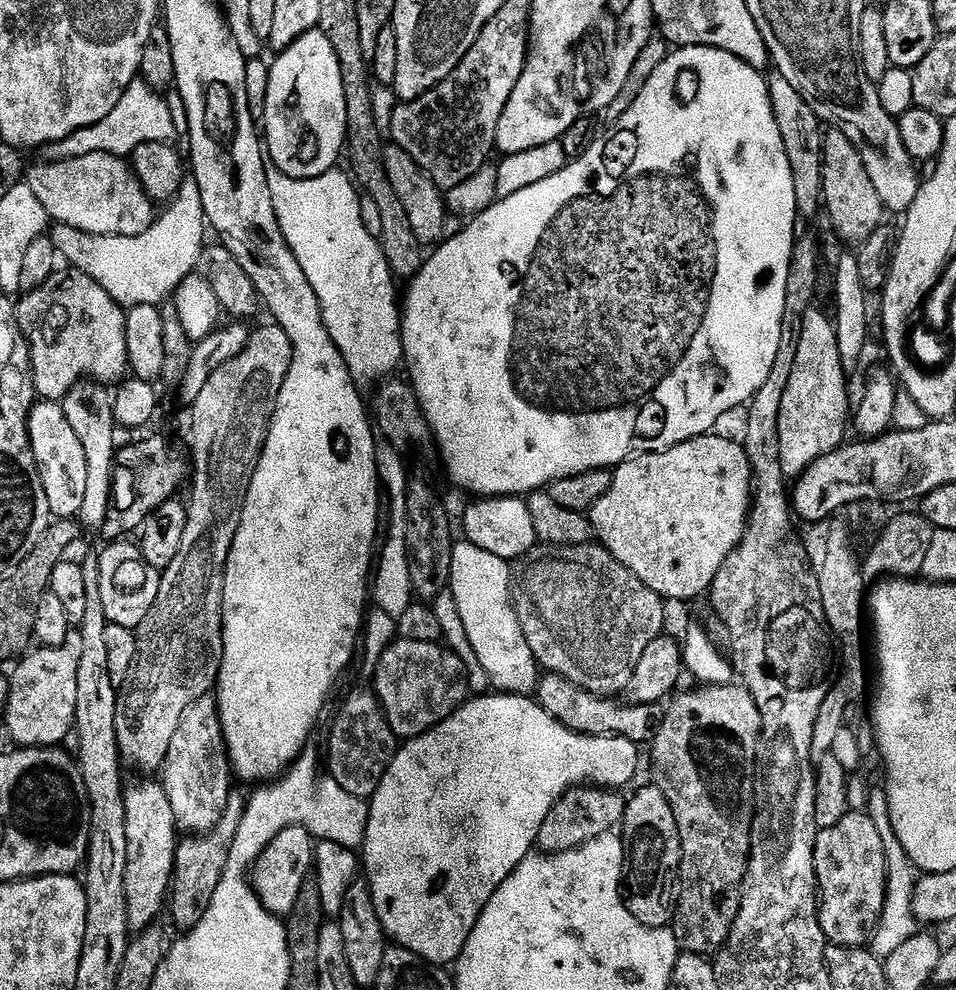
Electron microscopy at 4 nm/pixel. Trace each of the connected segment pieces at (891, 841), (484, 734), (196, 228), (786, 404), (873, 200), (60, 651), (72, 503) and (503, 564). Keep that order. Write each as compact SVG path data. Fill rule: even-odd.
M871 787L868 793L867 814L878 827L878 834L882 837L882 846L885 847L887 858L887 892L886 902L883 904L882 918L876 927L876 932L872 936L870 950L880 960L887 960L890 954L907 941L916 936L920 930L920 923L916 919L912 908L913 892L916 886L916 872L914 866L898 840L894 832L893 823L890 822L890 810L888 793L883 788Z
M511 691L492 696L476 696L465 699L456 711L450 714L438 726L428 732L415 736L407 741L397 751L390 762L378 790L370 797L368 805L368 825L366 838L362 849L362 872L366 877L370 894L373 896L374 908L379 922L384 928L384 934L393 945L410 950L418 954L427 964L437 966L452 966L459 960L486 902L494 894L498 886L519 866L537 847L536 839L546 816L557 800L563 798L573 788L596 786L603 789L624 790L624 787L636 776L640 768L640 754L638 745L621 736L582 736L579 732L572 732L562 722L558 722L531 695L514 696Z
M195 178L185 179L180 188L180 193L167 205L168 217L158 218L146 230L137 236L106 236L103 238L72 238L68 244L68 260L73 269L84 272L94 282L106 290L120 303L125 310L136 306L150 306L151 304L160 306L165 303L164 299L171 297L175 293L178 285L184 283L197 271L200 263L200 256L204 253L205 244L203 242L204 207L202 206L202 190L198 186Z
M813 306L802 318L802 339L798 342L798 355L794 357L794 371L790 373L786 394L782 394L782 411L778 413L778 450L785 477L799 478L818 458L845 443L848 428L850 432L848 380L850 376L842 366L842 354L838 354L835 319L829 313L827 316L820 306Z
M830 128L825 131L823 158L824 208L830 214L833 228L839 238L854 246L865 243L886 218L886 209L878 196L878 190L866 171L857 147L841 131Z
M69 631L62 646L40 646L37 649L37 652L29 651L19 661L21 664L16 668L16 676L14 672L14 678L10 679L8 705L2 713L2 720L12 735L13 745L22 748L63 745L63 740L73 735L76 722L78 662L82 658L82 638L79 631Z
M56 402L33 404L32 413L28 415L28 437L53 517L62 520L79 517L82 498L86 494L86 454L82 451L82 442L78 442L78 434L74 434L66 419L63 407Z
M456 542L452 545L452 578L450 596L456 599L456 616L464 627L464 636L476 655L480 664L508 664L508 672L512 676L520 676L530 666L536 664L534 654L530 650L530 642L526 642L526 634L522 634L522 626L518 622L518 614L512 605L512 568L509 561L469 542Z

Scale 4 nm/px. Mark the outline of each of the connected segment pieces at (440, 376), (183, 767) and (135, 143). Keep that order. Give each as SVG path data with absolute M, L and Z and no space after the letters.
M680 46L680 47L677 47L677 48L676 48L676 49L675 49L675 50L672 50L672 51L669 51L669 54L668 54L668 57L667 57L667 58L666 58L666 62L662 62L662 66L658 66L658 70L654 70L654 74L650 74L650 78L649 78L649 79L648 79L648 81L647 81L647 82L646 82L646 86L642 86L642 94L638 94L638 98L634 98L634 106L630 106L630 110L626 110L626 114L622 114L622 118L618 118L618 119L617 119L617 120L616 120L616 121L615 121L615 122L614 122L614 123L613 123L613 124L612 124L612 125L611 125L611 127L612 127L612 129L610 129L610 130L609 130L609 132L608 132L608 133L606 133L606 134L605 134L605 136L604 136L604 133L603 133L603 134L600 134L600 135L597 135L597 137L596 137L596 140L595 140L595 141L594 141L594 142L593 142L593 144L592 144L592 145L591 145L591 146L590 146L590 150L586 150L586 154L582 154L582 158L578 158L578 159L577 159L577 160L574 160L574 161L571 161L571 162L568 162L568 163L567 163L567 164L566 164L566 165L565 165L565 167L564 167L564 168L563 168L563 169L562 169L562 170L558 170L558 172L557 172L557 173L556 173L556 174L552 174L552 175L551 175L551 176L550 176L550 178L545 178L545 179L543 179L543 180L542 180L542 182L536 182L536 183L535 183L535 184L533 184L533 185L532 185L532 186L528 186L528 187L527 187L527 188L525 188L525 189L524 189L524 190L520 190L520 191L518 191L518 193L516 193L516 194L512 194L512 195L511 195L511 196L510 196L510 197L502 197L502 198L499 198L499 199L497 199L497 200L496 200L496 202L495 202L495 203L492 203L492 205L491 205L491 206L490 206L490 207L489 207L489 208L488 208L488 209L486 209L486 210L485 210L485 211L484 211L484 212L480 212L480 213L478 213L478 214L476 214L476 215L474 215L474 216L472 216L472 217L471 217L471 219L469 219L469 220L468 220L468 221L467 221L467 223L465 223L465 224L464 224L464 225L463 225L463 227L461 227L461 229L460 229L460 231L459 231L459 232L457 232L457 233L456 233L456 235L454 235L454 236L449 236L449 237L447 237L447 239L445 239L445 240L444 240L444 241L443 241L443 243L441 243L441 244L440 244L440 245L439 245L439 247L440 247L440 246L441 246L441 248L440 248L440 249L438 249L438 250L437 250L437 252L436 252L436 253L434 253L434 254L433 254L433 256L432 256L432 253L431 253L431 255L429 255L429 256L428 256L428 257L427 257L427 259L425 259L425 261L424 261L424 265L423 265L423 266L422 266L422 270L421 270L421 271L420 271L420 272L419 272L419 273L418 273L418 274L417 274L417 276L413 276L413 277L412 277L412 279L411 279L411 281L410 281L410 283L409 283L409 284L408 284L408 285L407 285L407 288L408 288L408 287L409 287L409 288L408 288L408 293L406 293L406 294L405 294L405 296L404 296L404 293L403 293L403 296L402 296L402 319L401 319L401 321L400 321L400 333L401 333L401 334L402 334L402 338L403 338L403 339L404 339L404 360L405 360L405 361L406 361L406 368L407 368L407 364L408 364L408 372L409 372L409 374L408 374L408 373L407 373L407 375L408 375L408 376L409 376L409 377L410 377L410 383L411 383L411 385L412 385L412 388L413 388L413 389L414 389L414 390L415 390L415 392L416 392L416 397L418 397L418 399L419 399L419 400L420 400L420 409L422 409L422 410L423 410L423 411L424 411L424 416L425 416L425 418L426 418L426 419L427 419L427 420L428 420L428 426L429 426L429 428L431 428L431 429L432 429L432 434L433 434L433 437L434 437L434 444L435 444L435 447L437 447L437 446L438 446L438 447L440 447L440 456L441 456L441 458L442 458L442 459L444 459L444 468L445 468L445 470L446 470L446 471L448 471L448 476L449 476L449 478L450 478L450 479L452 479L452 480L453 480L453 482L454 482L454 483L456 483L456 484L457 484L457 486L458 486L458 487L460 487L460 488L465 488L465 490L466 490L466 491L468 491L468 492L473 492L473 494L472 494L472 496L473 496L473 497L476 497L476 498L481 498L481 497L519 497L519 498L524 498L524 497L527 497L527 496L528 496L528 495L529 495L529 494L531 494L531 493L533 493L533 492L538 492L538 491L541 491L541 490L544 490L544 489L547 489L547 487L548 487L548 485L550 485L550 484L552 484L552 483L553 483L553 482L555 482L555 480L561 480L561 479L562 479L562 478L570 478L570 477L571 477L571 476L573 476L573 475L574 475L574 474L582 474L582 473L583 473L583 472L585 472L585 471L586 471L586 470L594 470L594 469L595 469L595 468L606 468L606 469L609 469L609 470L612 470L612 469L615 469L615 468L616 468L616 467L617 467L617 466L619 466L619 465L621 465L621 464L623 464L623 463L624 463L624 461L626 461L626 460L631 460L631 459L633 459L633 457L635 457L635 456L636 456L636 455L637 455L637 454L643 454L643 453L645 453L645 452L665 452L665 451L666 451L666 449L667 449L667 448L673 448L673 447L674 447L674 446L678 446L678 445L679 445L679 444L681 444L681 443L682 443L682 442L686 442L686 441L687 441L687 440L693 440L693 438L694 438L694 437L695 437L695 436L706 436L706 435L709 435L709 433L711 433L711 432L712 432L712 431L713 431L713 429L715 429L715 428L712 428L712 427L714 427L714 426L715 426L715 424L716 424L716 423L718 423L718 422L719 422L719 420L720 420L720 419L722 419L722 418L723 418L723 416L724 416L724 415L726 415L726 414L727 414L727 412L732 412L732 411L734 411L734 410L735 410L735 408L740 408L740 409L743 409L743 408L744 408L744 407L745 407L745 405L747 405L747 403L748 403L748 401L749 401L749 400L751 400L751 399L752 399L752 395L753 395L753 394L755 394L755 393L756 393L756 391L757 391L757 390L758 390L758 389L760 389L760 387L761 387L761 386L762 386L762 382L766 382L766 377L767 377L767 376L769 376L769 374L770 374L770 366L774 366L774 357L775 357L775 356L777 356L777 355L778 355L778 342L782 342L782 310L786 310L786 274L790 274L790 258L791 258L791 257L792 257L792 248L793 248L793 247L794 247L794 246L795 246L795 245L796 245L796 242L797 242L797 239L798 239L798 231L797 231L797 232L796 232L796 220L797 220L797 221L798 221L798 213L797 213L797 210L796 210L796 199L795 199L795 198L794 198L794 174L790 174L790 158L786 158L786 146L782 146L782 134L778 134L778 122L774 122L774 110L773 110L773 109L772 109L772 103L771 103L771 102L770 102L770 94L769 94L769 93L768 93L768 82L767 82L767 79L765 79L765 77L764 77L764 76L763 76L763 75L761 75L761 73L760 73L760 72L759 72L759 71L757 71L757 69L755 69L755 68L751 68L751 66L749 66L749 64L747 64L747 63L746 63L746 62L742 62L742 61L741 61L741 60L739 60L739 59L738 59L738 58L734 58L734 54L726 54L726 53L725 53L725 52L723 52L723 51L722 51L722 50L718 50L718 49L717 49L717 48L703 48L703 47L702 47L702 46Z
M215 695L198 698L198 702L182 713L182 722L178 722L178 730L166 754L162 783L166 798L170 798L174 822L181 833L199 834L214 830L218 818L222 818L226 810L228 793L234 788L234 773L228 763L228 747L224 744Z
M142 79L132 81L132 85L122 94L118 106L102 118L94 126L86 126L74 135L62 138L58 142L47 145L42 155L45 161L69 160L70 158L83 158L86 154L110 154L111 156L127 157L132 149L142 146L146 142L162 142L167 144L175 141L176 120L168 109L165 97L151 89Z

